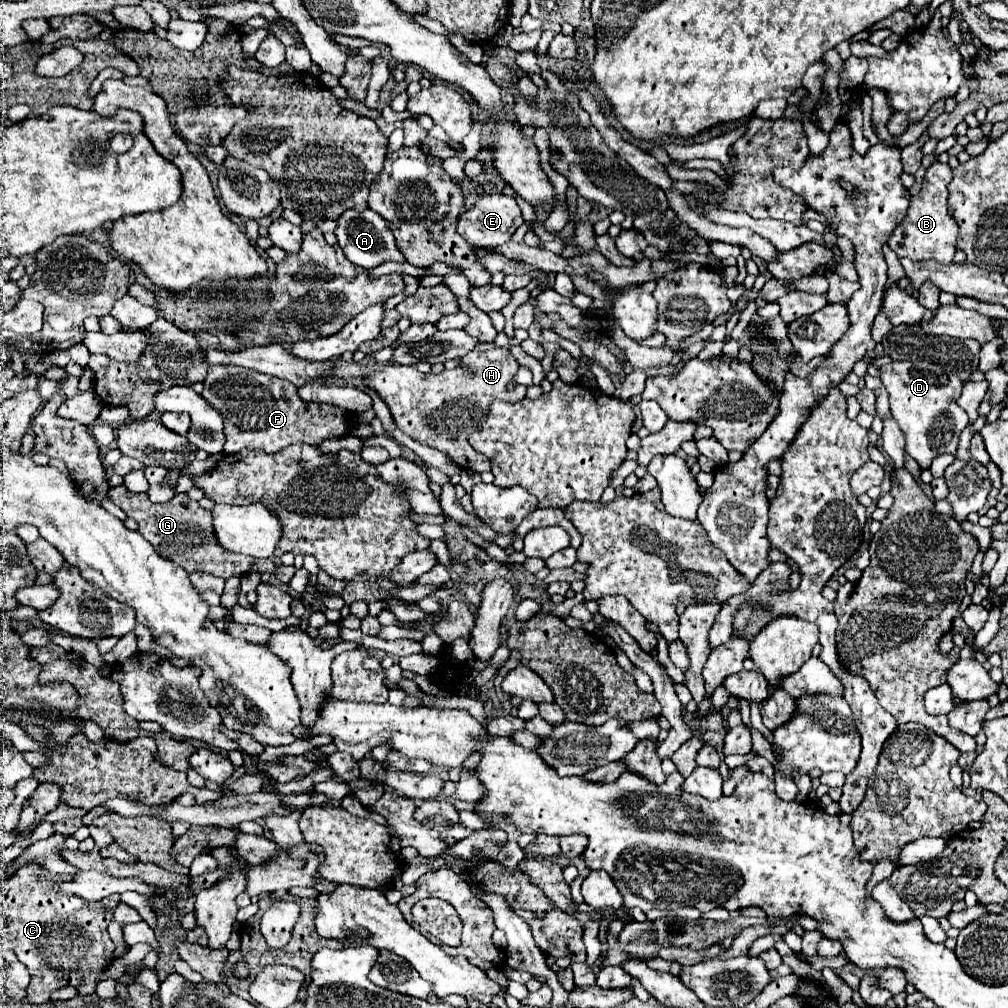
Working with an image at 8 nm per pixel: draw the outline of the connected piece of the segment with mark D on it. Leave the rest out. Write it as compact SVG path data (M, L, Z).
M892 360L880 366L880 380L890 394L892 418L906 436L906 452L920 468L928 468L938 454L956 454L960 432L968 426L968 414L956 404L962 382L956 374L954 378L944 376L946 372L940 366L924 360L916 364L910 360Z

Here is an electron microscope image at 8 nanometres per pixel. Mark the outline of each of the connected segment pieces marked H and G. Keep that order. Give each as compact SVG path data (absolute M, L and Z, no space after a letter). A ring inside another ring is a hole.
M494 348L494 350L486 350L486 352L482 352L482 350L472 350L472 352L468 352L468 354L466 354L466 356L464 356L458 364L456 364L456 368L452 368L452 370L442 370L440 374L432 374L432 372L430 372L430 374L424 374L424 372L418 372L416 368L412 368L412 366L398 366L398 364L394 364L394 366L384 366L382 370L378 370L378 372L370 374L364 382L366 382L370 388L374 388L374 390L382 396L382 400L388 404L388 408L390 408L390 412L392 412L392 416L394 416L396 426L398 426L402 432L406 432L410 438L418 440L420 444L426 444L426 446L430 446L430 448L436 448L436 450L444 452L444 454L446 454L448 458L452 458L452 460L454 460L460 468L464 468L464 470L468 470L468 472L480 472L480 474L482 474L482 472L490 470L490 460L488 460L484 454L476 452L476 450L470 446L470 442L468 442L468 438L466 438L466 430L472 430L472 432L474 432L474 430L478 430L478 426L482 424L480 420L484 420L484 418L486 418L486 414L490 412L490 402L494 402L494 400L504 400L504 402L520 402L520 400L524 400L524 396L526 396L526 386L520 386L520 384L516 384L516 382L514 382L514 376L516 376L518 368L520 368L520 366L518 366L518 362L514 360L514 356L510 354L510 350L508 350L508 348ZM454 406L456 406L456 408L460 408L458 412L462 412L464 416L466 416L466 414L470 414L470 418L472 418L472 420L470 420L470 418L464 418L464 416L462 416L462 418L456 418L456 420L454 420L452 416L444 416L444 412L446 412L446 410L450 412Z
M124 484L116 486L116 488L110 488L106 494L116 506L120 506L130 518L134 518L138 522L138 532L154 546L154 550L160 556L164 556L172 562L178 562L188 572L202 570L202 572L208 572L208 574L214 574L214 576L220 576L220 578L244 576L246 572L250 572L250 568L254 564L254 558L250 558L246 554L234 554L234 552L222 550L218 546L218 538L214 538L214 532L212 532L214 530L212 512L204 510L188 494L174 494L174 498L170 502L164 502L164 504L154 504L154 502L150 502L146 492L140 492L140 494L130 492ZM192 524L196 524L196 528L200 526L200 536L202 536L200 546L192 544L192 536L194 536L194 532L198 532Z

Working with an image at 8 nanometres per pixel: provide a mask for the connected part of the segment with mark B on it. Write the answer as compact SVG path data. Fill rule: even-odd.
M934 162L924 176L922 188L918 194L910 196L910 206L906 218L894 228L888 246L902 258L910 260L938 260L942 264L950 264L956 252L956 238L958 238L958 224L948 210L948 182L952 180L952 170L948 164Z

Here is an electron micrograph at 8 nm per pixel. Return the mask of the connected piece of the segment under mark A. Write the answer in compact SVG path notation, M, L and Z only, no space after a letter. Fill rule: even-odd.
M346 210L346 214L340 216L338 220L338 228L336 228L336 238L338 238L338 246L344 250L346 258L356 264L362 266L366 270L376 268L388 260L394 262L406 262L406 258L402 258L402 252L398 252L398 244L394 242L394 234L390 234L390 226L386 226L386 220L380 214L374 214L374 210Z

